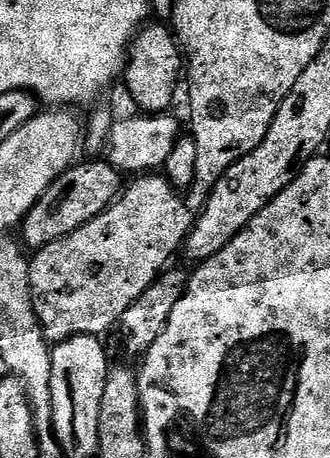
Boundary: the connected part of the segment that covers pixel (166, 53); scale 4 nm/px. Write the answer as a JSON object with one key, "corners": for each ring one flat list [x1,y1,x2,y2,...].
{"corners":[[167,24,143,26,142,32,133,40,128,55,122,85,128,88,128,97,137,105,141,114,167,114,176,101,176,88,181,88,182,74,186,61,182,56,181,46,176,40,175,32]]}

